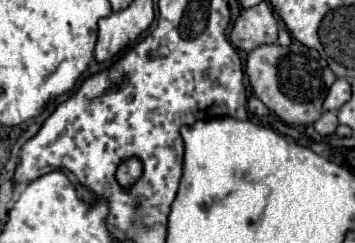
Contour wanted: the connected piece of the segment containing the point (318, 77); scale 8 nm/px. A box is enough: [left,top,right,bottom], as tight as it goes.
[247,40,335,126]

